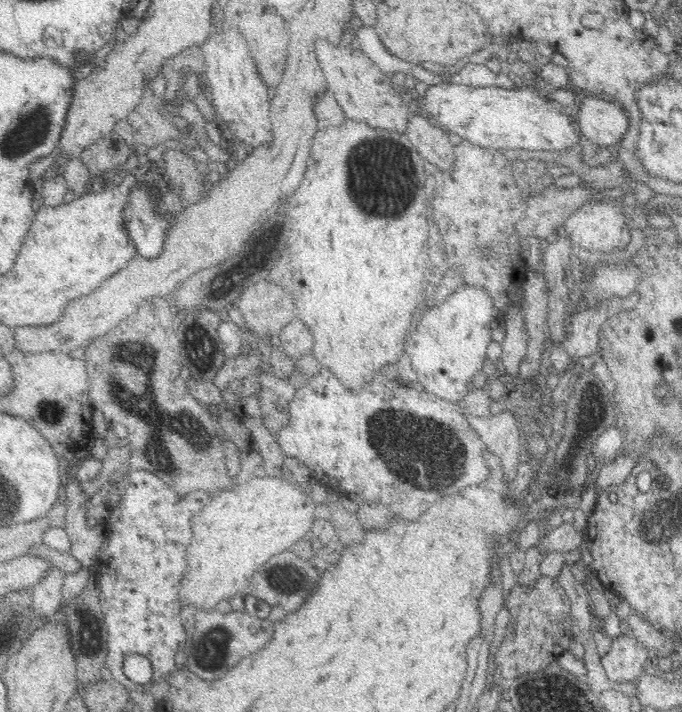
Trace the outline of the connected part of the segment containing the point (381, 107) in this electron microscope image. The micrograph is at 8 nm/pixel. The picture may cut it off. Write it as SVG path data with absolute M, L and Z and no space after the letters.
M318 38L314 43L314 53L332 96L344 108L343 112L348 118L364 120L372 128L388 128L394 132L402 132L406 128L411 109L400 98L400 91L390 86L392 83L386 75L360 48L352 47L349 43L335 46L326 39Z

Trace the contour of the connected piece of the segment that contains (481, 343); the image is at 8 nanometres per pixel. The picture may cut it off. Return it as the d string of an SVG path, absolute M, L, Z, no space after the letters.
M460 286L454 294L448 296L440 306L426 310L416 330L410 334L406 342L406 352L412 360L412 368L416 373L420 390L426 390L436 397L461 403L467 394L471 378L478 371L484 371L486 348L492 337L492 314L497 309L490 304L490 298L484 290L476 286Z

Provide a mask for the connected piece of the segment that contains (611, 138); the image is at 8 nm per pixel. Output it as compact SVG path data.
M584 98L578 110L578 126L586 145L608 148L628 132L628 114L614 99Z

